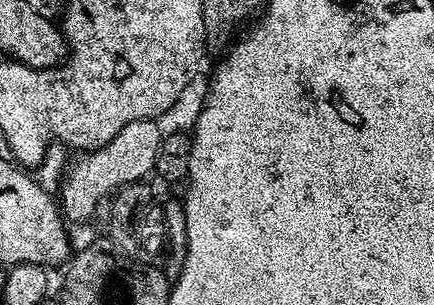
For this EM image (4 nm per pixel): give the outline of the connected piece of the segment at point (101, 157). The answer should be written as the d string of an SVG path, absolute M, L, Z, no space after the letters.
M137 119L134 122L128 122L120 133L112 138L112 142L106 143L100 148L96 148L90 152L82 152L77 159L76 157L67 165L67 169L63 176L60 189L60 207L63 217L70 221L82 222L88 219L98 206L100 199L107 199L114 191L117 191L123 184L132 184L146 178L146 174L150 174L155 166L156 154L159 153L160 142L164 135L163 128L157 119Z

